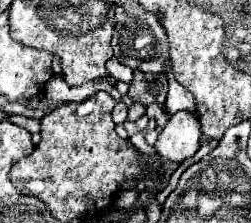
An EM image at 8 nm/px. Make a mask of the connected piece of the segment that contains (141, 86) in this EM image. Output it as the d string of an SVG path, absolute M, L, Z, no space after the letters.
M134 72L134 80L128 90L128 96L134 102L138 102L142 106L150 106L154 102L164 104L166 94L168 94L168 80L162 74Z

